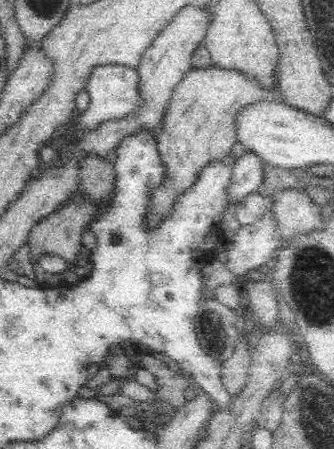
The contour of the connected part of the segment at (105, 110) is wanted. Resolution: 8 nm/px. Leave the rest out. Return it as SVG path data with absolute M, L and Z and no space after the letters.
M95 63L91 65L83 89L87 92L89 103L83 110L81 122L84 125L95 125L97 121L121 117L131 111L137 103L137 72L135 68L119 63Z

